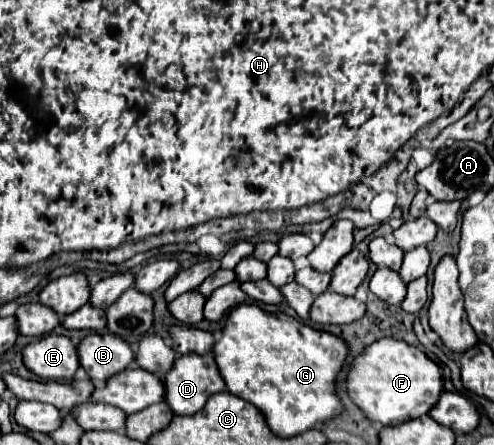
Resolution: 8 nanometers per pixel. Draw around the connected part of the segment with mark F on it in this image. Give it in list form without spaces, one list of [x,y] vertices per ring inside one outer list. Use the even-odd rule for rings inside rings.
[[[386,337],[368,345],[366,351],[354,359],[348,373],[348,393],[370,421],[384,427],[402,425],[404,421],[412,421],[432,411],[436,397],[444,393],[442,367],[418,347]]]

